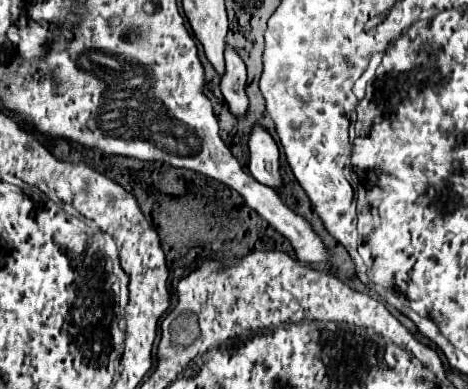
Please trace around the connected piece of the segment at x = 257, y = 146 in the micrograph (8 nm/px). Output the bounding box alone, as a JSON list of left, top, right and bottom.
[249,123,281,187]

